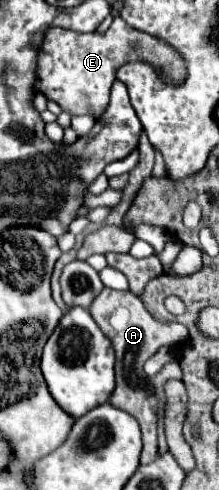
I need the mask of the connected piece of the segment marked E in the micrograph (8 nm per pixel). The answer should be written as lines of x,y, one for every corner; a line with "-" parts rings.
119,16
113,20
105,34
77,34
65,28
49,28
37,54
37,80
33,90
43,94
47,100
57,102
61,110
69,112
71,116
91,114
101,118
109,104
109,90
115,80
115,72
133,58
145,58
147,62
153,62
153,67
161,72
167,84
182,84
187,71
181,58
177,58
177,54
173,54
165,42
157,42
157,38
149,34
131,30
133,28

